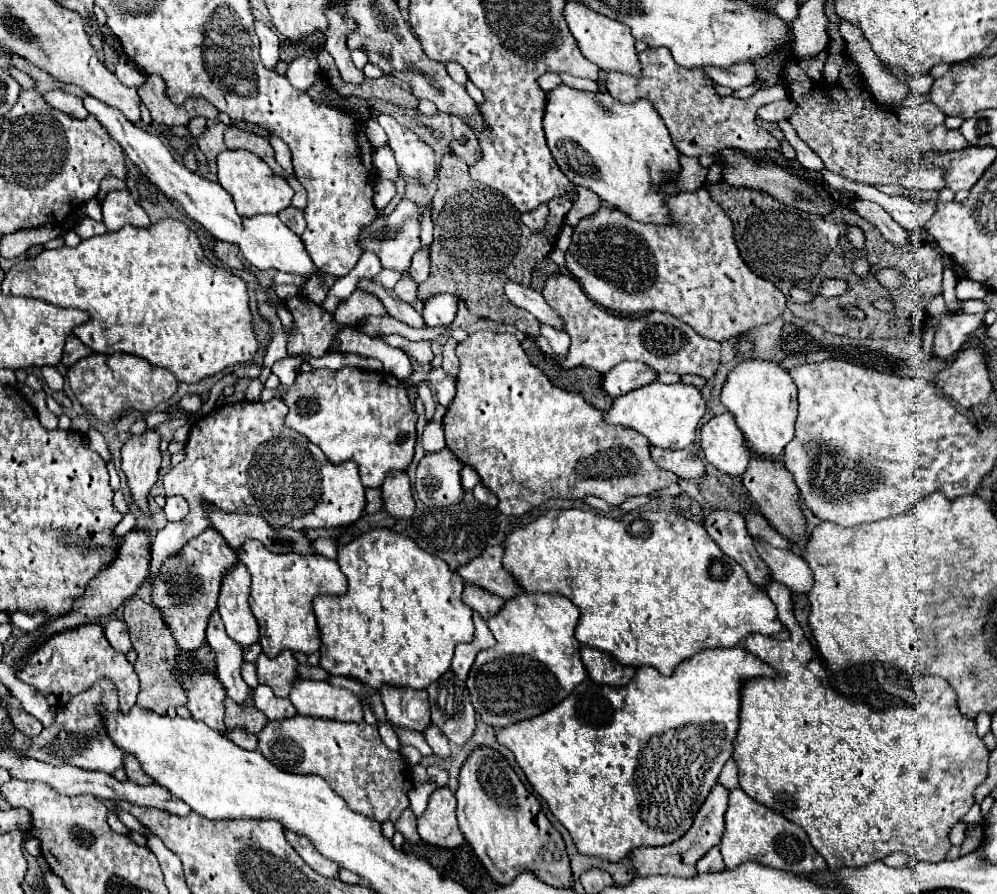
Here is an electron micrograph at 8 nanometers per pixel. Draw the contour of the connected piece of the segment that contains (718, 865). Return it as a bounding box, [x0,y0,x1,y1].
[696,847,724,873]

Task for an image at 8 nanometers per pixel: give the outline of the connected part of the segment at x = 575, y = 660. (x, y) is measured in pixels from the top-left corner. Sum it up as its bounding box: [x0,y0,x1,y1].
[466,593,588,727]

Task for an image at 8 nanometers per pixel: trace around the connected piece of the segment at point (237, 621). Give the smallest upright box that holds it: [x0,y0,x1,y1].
[218,559,258,647]

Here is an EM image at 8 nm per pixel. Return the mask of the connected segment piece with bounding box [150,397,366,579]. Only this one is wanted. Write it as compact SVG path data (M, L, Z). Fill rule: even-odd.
M280 397L266 403L242 401L218 407L192 425L184 461L162 479L168 495L182 495L190 503L190 513L180 523L168 523L154 537L150 579L168 557L176 557L192 537L206 529L202 503L212 503L228 513L264 517L272 529L288 523L298 531L342 527L362 517L366 497L358 465L354 461L332 465L314 443L284 425L286 413L288 407Z

